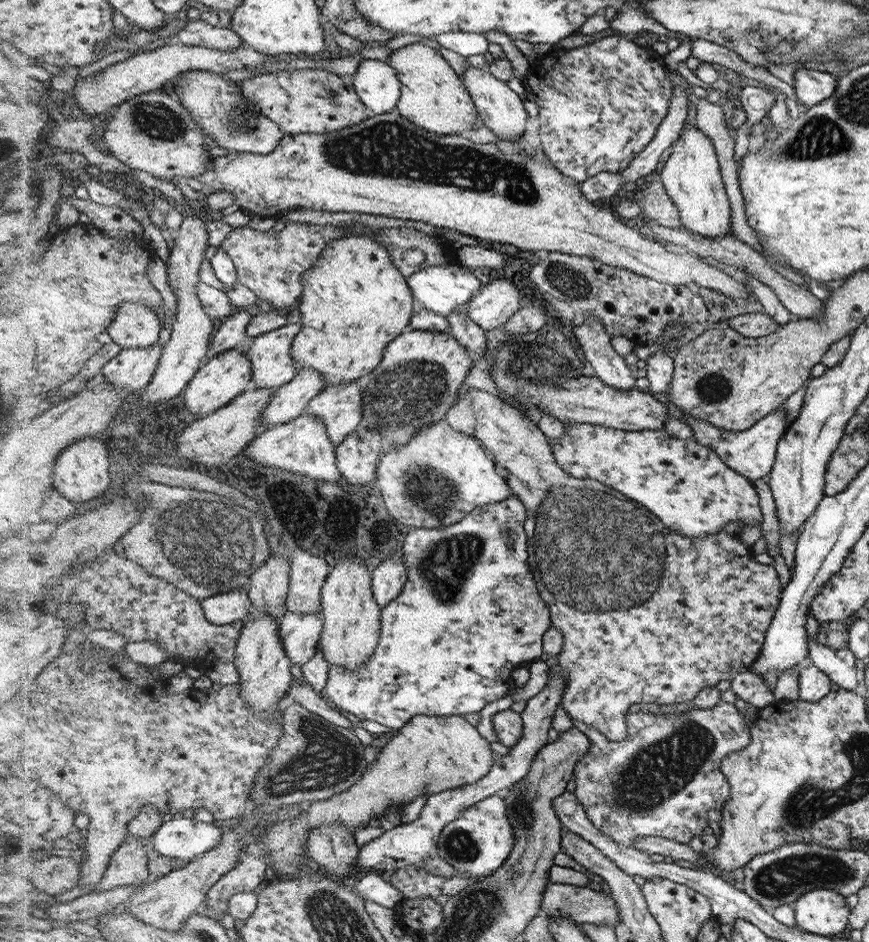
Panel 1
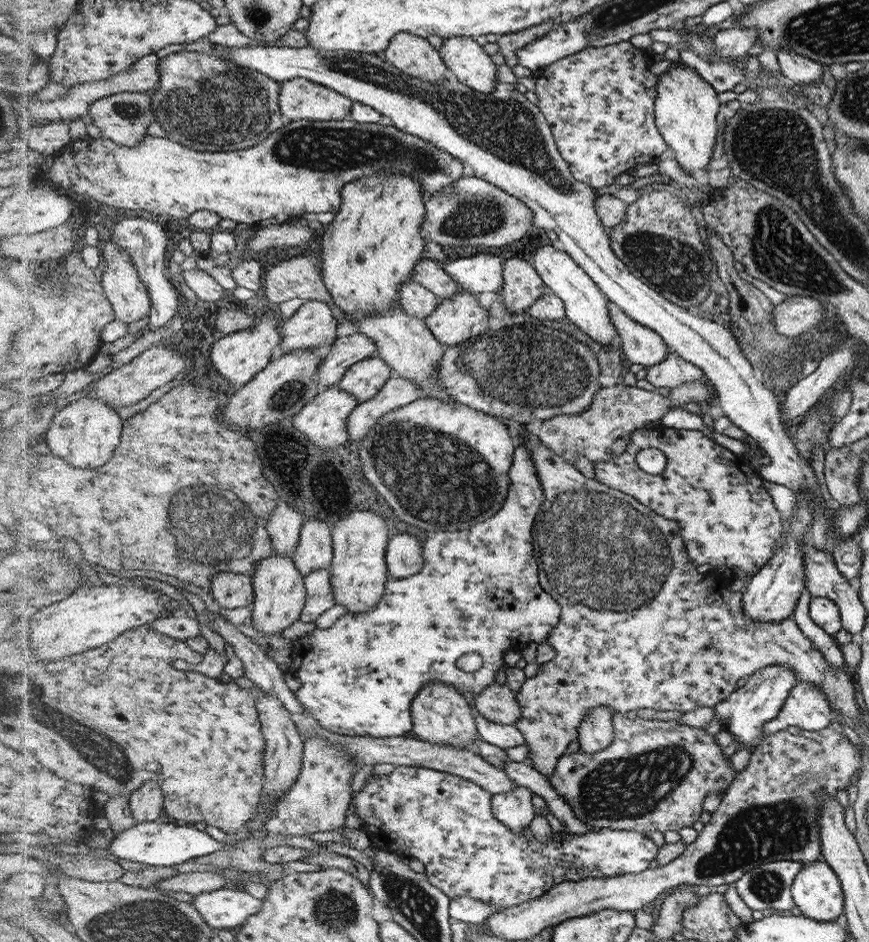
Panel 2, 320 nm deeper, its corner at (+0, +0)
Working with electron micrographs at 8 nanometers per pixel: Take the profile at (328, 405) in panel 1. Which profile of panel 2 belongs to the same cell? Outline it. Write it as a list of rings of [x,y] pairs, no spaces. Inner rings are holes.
[[[371,356],[350,366],[337,386],[352,393],[362,404],[383,389],[391,374],[391,368],[382,358]]]

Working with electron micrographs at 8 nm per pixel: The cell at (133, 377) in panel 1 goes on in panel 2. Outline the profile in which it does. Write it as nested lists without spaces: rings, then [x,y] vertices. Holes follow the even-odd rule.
[[[139,216],[130,217],[116,223],[110,229],[110,238],[112,241],[120,243],[125,251],[132,253],[133,261],[137,264],[143,281],[148,285],[153,300],[153,309],[150,314],[152,321],[151,330],[156,332],[160,328],[166,328],[168,322],[174,320],[174,316],[179,313],[179,290],[168,274],[168,246],[170,238],[164,230],[162,224],[147,220]]]

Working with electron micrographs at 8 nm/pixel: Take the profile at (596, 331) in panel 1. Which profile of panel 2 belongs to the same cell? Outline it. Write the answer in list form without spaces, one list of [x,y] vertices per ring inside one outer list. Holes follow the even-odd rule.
[[[539,244],[533,252],[533,267],[542,277],[551,292],[557,294],[565,306],[565,320],[572,322],[578,330],[587,334],[590,339],[608,348],[618,341],[617,332],[609,317],[608,298],[596,286],[596,283],[564,251],[557,250],[551,244]]]

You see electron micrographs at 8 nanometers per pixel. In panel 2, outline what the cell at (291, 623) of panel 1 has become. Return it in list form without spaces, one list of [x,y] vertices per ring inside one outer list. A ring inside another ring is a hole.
[[[330,568],[310,572],[305,578],[305,584],[307,587],[306,606],[299,619],[302,622],[312,622],[335,605]]]

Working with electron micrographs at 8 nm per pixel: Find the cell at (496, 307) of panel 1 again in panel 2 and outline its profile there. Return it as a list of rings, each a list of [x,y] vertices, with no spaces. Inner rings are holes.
[[[524,259],[504,262],[503,280],[503,288],[498,293],[511,313],[526,312],[548,291],[538,271]]]

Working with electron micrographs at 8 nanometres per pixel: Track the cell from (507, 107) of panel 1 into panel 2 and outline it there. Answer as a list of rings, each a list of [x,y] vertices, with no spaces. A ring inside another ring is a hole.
[[[451,36],[443,40],[440,52],[455,80],[476,89],[478,92],[490,94],[495,90],[495,86],[498,83],[495,80],[497,67],[490,55],[482,47],[472,37]]]

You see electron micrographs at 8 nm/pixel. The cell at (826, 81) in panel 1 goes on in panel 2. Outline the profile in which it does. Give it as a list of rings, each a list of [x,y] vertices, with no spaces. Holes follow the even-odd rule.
[[[780,49],[777,59],[781,74],[800,86],[813,83],[823,75],[823,65],[794,51]]]

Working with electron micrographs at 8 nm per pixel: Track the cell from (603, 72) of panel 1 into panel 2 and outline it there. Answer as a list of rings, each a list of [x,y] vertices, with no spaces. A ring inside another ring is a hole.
[[[620,41],[608,46],[585,48],[542,70],[533,71],[537,104],[547,120],[558,152],[570,165],[576,180],[596,189],[612,185],[612,180],[624,170],[658,158],[666,150],[655,112],[658,87],[656,76],[650,72],[650,64],[654,62],[630,41]]]

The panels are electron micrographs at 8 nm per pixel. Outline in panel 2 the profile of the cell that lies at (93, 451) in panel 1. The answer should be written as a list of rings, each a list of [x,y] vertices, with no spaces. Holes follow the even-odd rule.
[[[94,397],[78,399],[60,409],[48,433],[48,444],[62,458],[68,459],[78,468],[95,469],[112,460],[118,447],[123,443],[125,421],[108,402]]]

